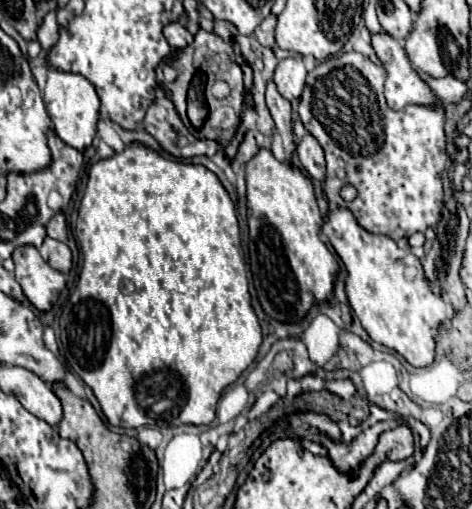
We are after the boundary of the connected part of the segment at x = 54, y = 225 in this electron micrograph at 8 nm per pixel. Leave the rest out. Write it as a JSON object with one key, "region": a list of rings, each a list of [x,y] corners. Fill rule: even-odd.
{"region":[[[57,212],[49,220],[49,224],[47,224],[47,236],[55,238],[55,240],[61,240],[61,242],[67,242],[67,222],[65,222],[63,212]]]}

